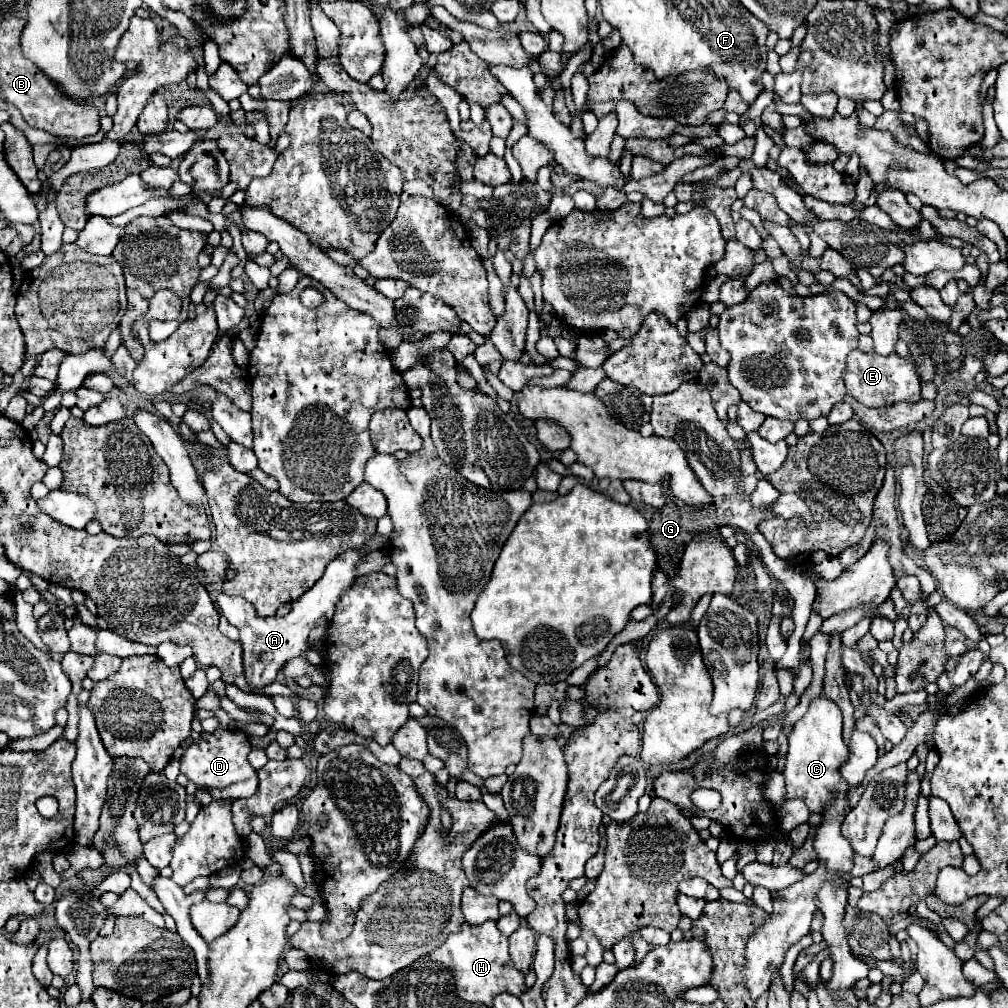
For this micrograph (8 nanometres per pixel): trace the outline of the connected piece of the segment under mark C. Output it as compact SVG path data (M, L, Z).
M825 695L811 701L809 711L795 723L789 735L787 765L783 771L787 799L803 799L811 813L823 813L833 799L833 791L847 791L839 767L847 761L849 749L841 737L841 711Z

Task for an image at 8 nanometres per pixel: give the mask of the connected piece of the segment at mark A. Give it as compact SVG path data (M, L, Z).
M349 551L349 553L343 553L339 559L335 559L331 565L327 565L325 575L315 583L315 587L311 591L307 591L295 603L291 603L291 611L285 617L265 617L263 619L255 613L255 607L249 601L245 601L243 597L229 597L225 593L217 595L221 613L229 619L231 625L235 625L239 629L239 643L243 647L243 669L245 669L243 675L251 687L261 689L261 687L273 683L277 679L277 675L281 673L281 669L285 667L287 659L293 659L293 657L305 657L311 665L323 663L323 652L318 648L313 649L307 641L309 631L313 627L331 623L335 603L341 599L343 591L347 591L347 587L351 587L351 583L355 581L353 579L355 565L365 555L367 555L367 551Z

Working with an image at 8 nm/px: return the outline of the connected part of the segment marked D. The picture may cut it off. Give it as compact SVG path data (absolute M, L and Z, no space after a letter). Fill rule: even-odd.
M217 727L213 733L201 731L199 741L195 741L179 761L181 773L187 775L197 789L207 789L214 800L249 798L257 791L257 773L247 761L249 751L249 737L239 729Z

